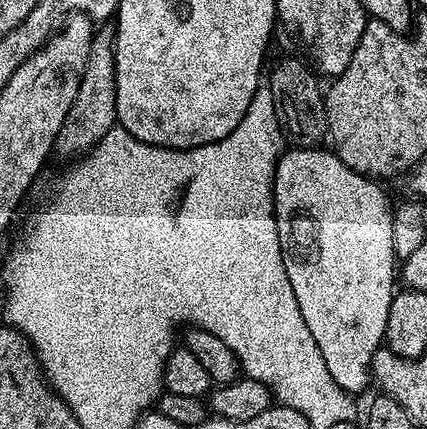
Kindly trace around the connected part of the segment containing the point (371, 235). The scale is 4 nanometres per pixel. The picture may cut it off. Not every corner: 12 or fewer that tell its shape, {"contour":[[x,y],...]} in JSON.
{"contour":[[324,147],[282,151],[273,209],[327,374],[371,384],[393,208]]}

